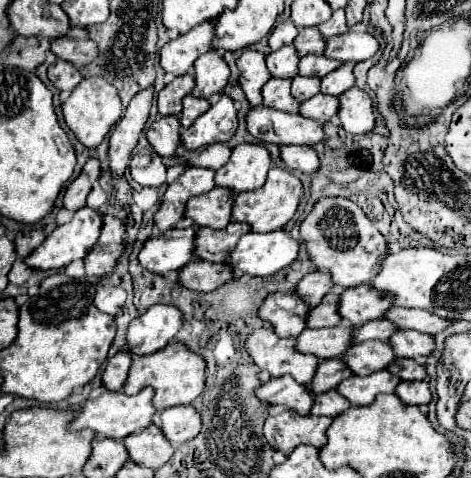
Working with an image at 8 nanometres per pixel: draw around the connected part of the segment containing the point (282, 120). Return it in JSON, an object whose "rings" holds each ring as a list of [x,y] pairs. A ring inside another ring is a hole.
{"rings":[[[266,106],[250,108],[246,114],[246,130],[268,144],[318,144],[324,138],[324,130],[318,122],[302,118],[300,114],[270,110]]]}

